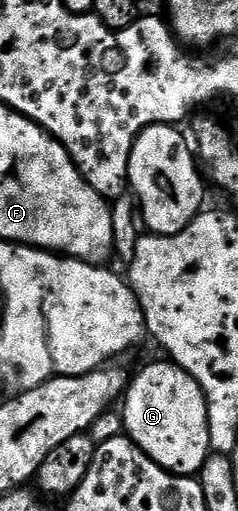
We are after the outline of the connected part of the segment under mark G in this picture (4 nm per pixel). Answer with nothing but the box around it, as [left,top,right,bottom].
[125,358,211,477]

